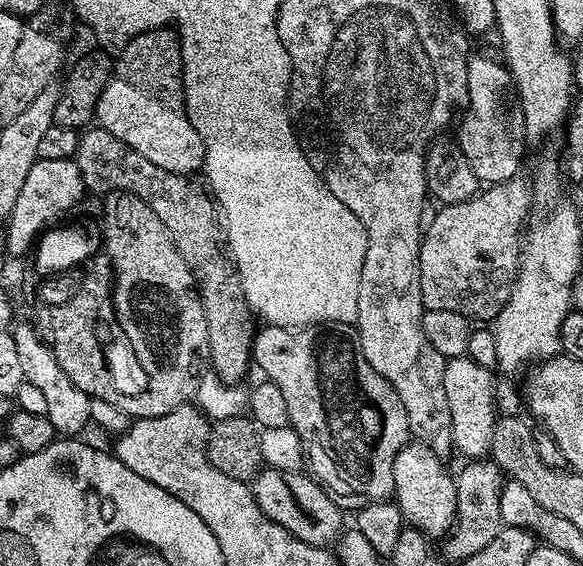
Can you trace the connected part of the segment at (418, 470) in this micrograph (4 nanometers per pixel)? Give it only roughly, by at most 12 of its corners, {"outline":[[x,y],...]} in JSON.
{"outline":[[419,441],[394,457],[394,502],[429,540],[456,521],[456,480]]}

